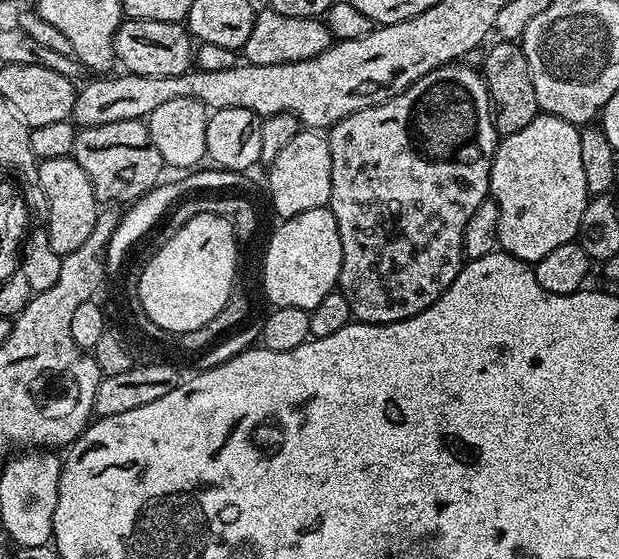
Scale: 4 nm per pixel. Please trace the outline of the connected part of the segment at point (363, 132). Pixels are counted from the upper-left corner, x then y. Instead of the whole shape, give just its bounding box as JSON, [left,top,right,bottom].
[326,62,498,324]

